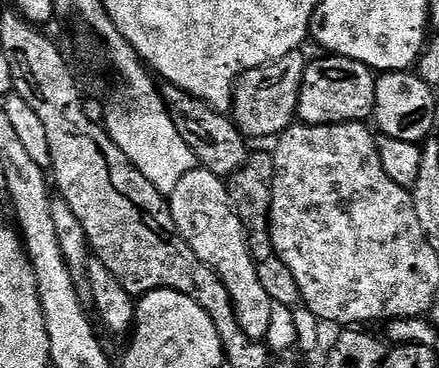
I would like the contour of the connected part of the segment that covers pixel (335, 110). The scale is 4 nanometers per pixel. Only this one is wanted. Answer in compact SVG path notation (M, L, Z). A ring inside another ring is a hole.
M326 54L325 59L306 62L303 85L297 102L297 119L311 125L360 123L368 120L375 105L377 75L372 67L342 55Z

